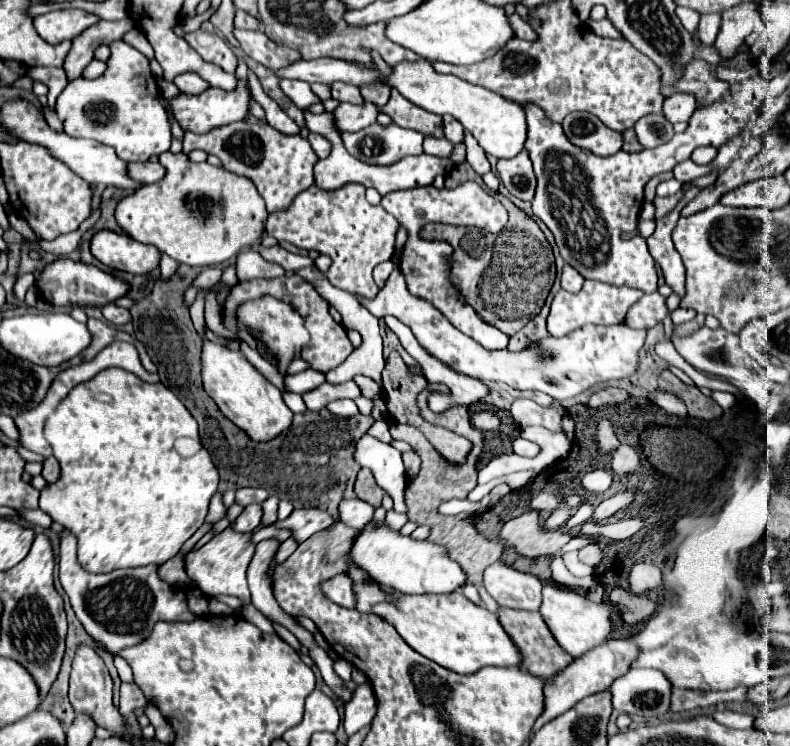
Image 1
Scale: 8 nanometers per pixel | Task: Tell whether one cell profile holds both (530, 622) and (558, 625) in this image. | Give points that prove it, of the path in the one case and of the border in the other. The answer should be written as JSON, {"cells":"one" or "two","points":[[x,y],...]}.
{"cells":"two","points":[[539,612],[555,641],[560,645],[560,648],[574,658]]}

